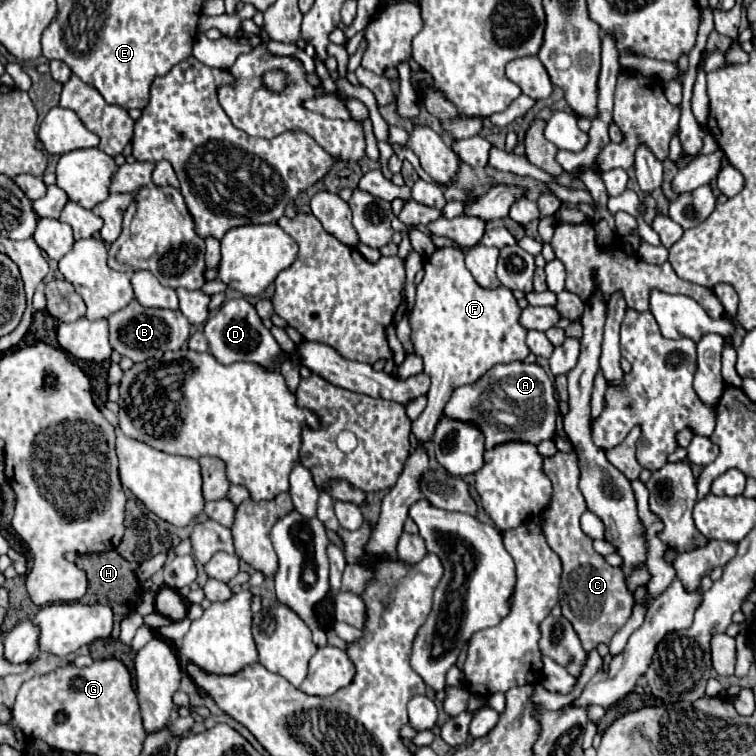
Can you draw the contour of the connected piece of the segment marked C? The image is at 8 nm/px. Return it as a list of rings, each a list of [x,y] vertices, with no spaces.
[[[556,453],[544,459],[544,471],[552,481],[552,505],[534,519],[544,519],[544,535],[550,549],[562,559],[562,615],[574,625],[582,647],[590,653],[598,643],[612,641],[614,633],[628,621],[634,599],[628,593],[620,567],[610,567],[602,555],[592,549],[592,539],[580,529],[580,515],[586,511],[586,501],[578,493],[578,461],[576,455]]]

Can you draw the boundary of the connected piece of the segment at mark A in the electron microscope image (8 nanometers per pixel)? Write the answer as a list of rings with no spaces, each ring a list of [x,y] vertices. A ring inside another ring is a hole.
[[[522,361],[496,365],[488,373],[484,373],[484,377],[480,377],[474,385],[458,387],[444,407],[446,417],[476,425],[484,435],[486,449],[494,449],[510,441],[538,445],[546,439],[554,439],[556,411],[558,403],[554,399],[554,385],[546,371],[538,363],[526,365]]]

